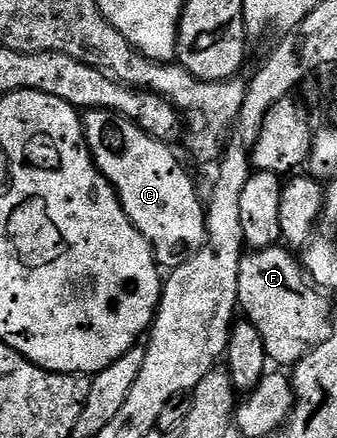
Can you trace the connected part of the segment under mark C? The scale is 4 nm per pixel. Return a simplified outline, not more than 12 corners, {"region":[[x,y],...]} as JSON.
{"region":[[86,111],[94,164],[158,265],[205,241],[206,205],[170,145]]}

